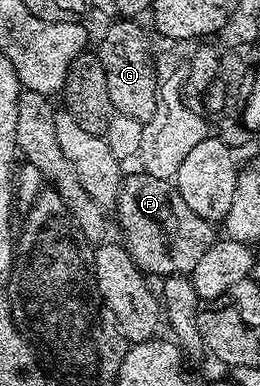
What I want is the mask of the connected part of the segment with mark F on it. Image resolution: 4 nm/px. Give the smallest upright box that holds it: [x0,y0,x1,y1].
[114,172,218,276]

